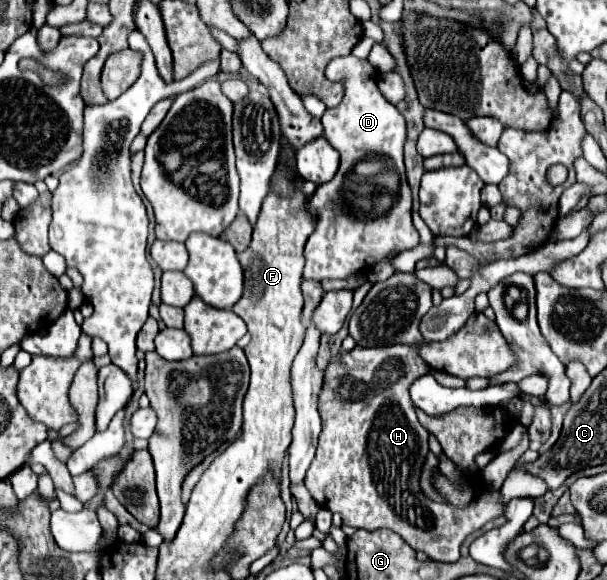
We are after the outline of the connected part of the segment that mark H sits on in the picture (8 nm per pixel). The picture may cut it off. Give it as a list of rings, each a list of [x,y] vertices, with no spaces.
[[[355,347],[351,351],[337,353],[325,369],[325,381],[319,393],[319,415],[323,421],[323,431],[319,435],[317,455],[305,477],[305,487],[319,507],[329,509],[331,513],[339,513],[343,517],[343,525],[355,529],[387,527],[401,535],[415,551],[425,551],[429,559],[453,563],[459,559],[459,547],[463,539],[469,533],[481,529],[487,521],[503,515],[503,505],[499,503],[499,493],[495,491],[481,493],[477,501],[471,501],[465,507],[437,503],[421,491],[419,477],[429,453],[429,433],[417,419],[409,387],[415,379],[419,379],[419,375],[427,373],[429,367],[423,363],[423,359],[419,359],[413,347]]]

